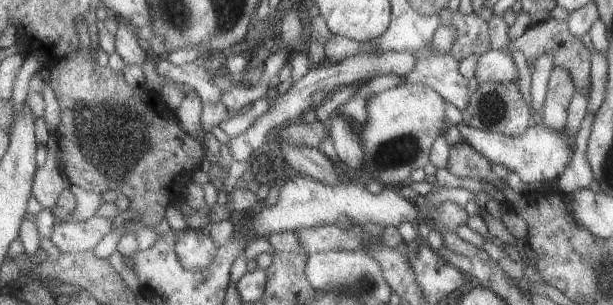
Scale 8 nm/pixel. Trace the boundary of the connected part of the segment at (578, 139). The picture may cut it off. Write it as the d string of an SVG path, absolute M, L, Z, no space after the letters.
M585 113L583 116L573 137L571 159L569 159L569 163L563 169L561 175L554 181L557 189L567 196L572 191L587 187L593 179L591 171L589 171L589 165L587 165L587 159L585 159L586 143L591 133L593 117L595 117L595 113Z

